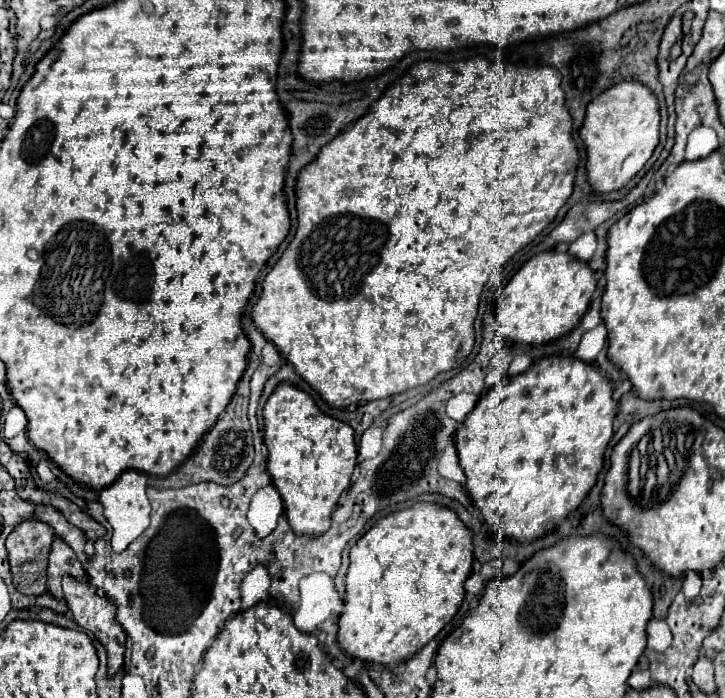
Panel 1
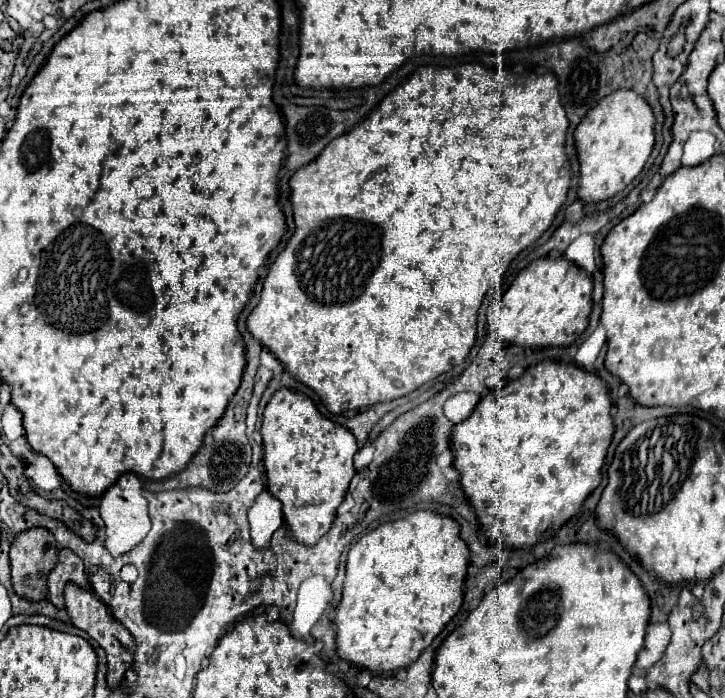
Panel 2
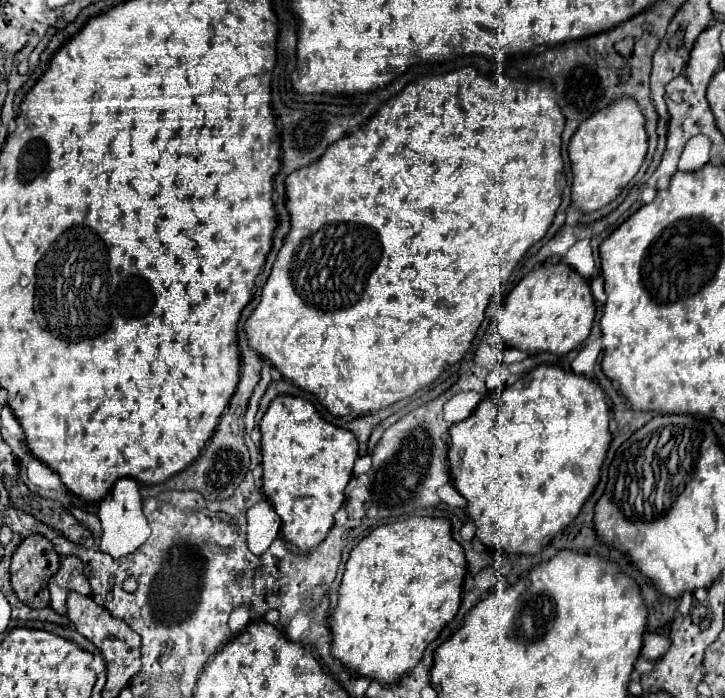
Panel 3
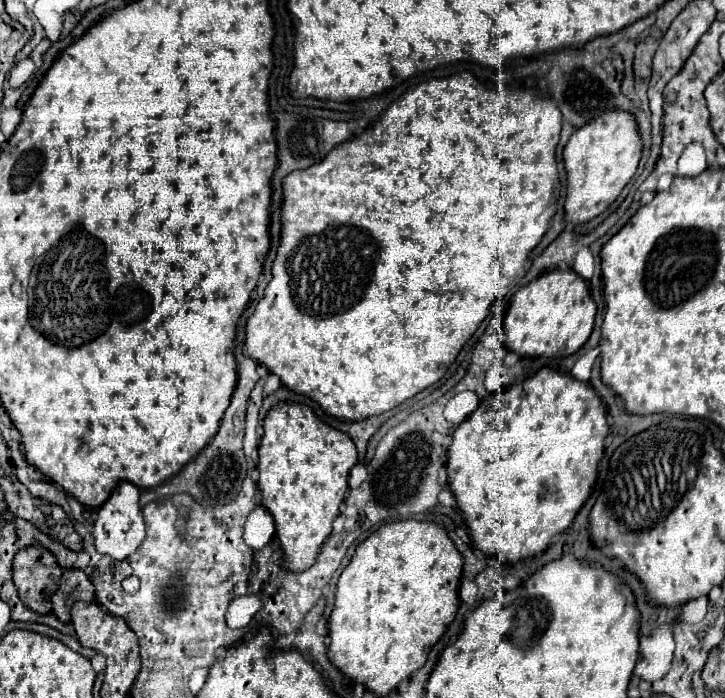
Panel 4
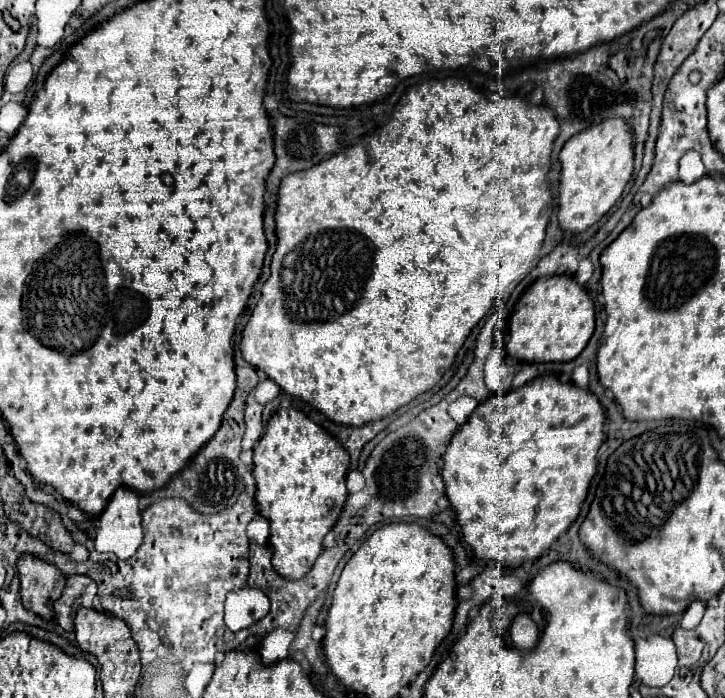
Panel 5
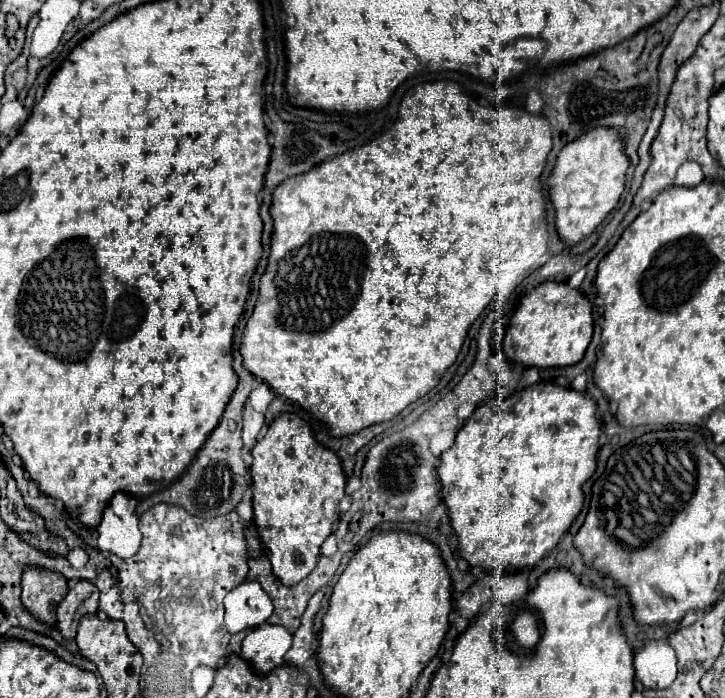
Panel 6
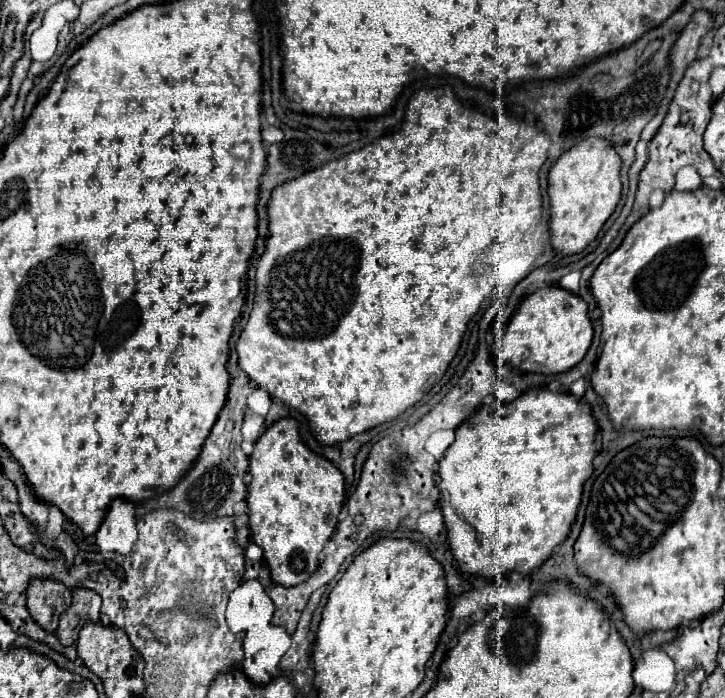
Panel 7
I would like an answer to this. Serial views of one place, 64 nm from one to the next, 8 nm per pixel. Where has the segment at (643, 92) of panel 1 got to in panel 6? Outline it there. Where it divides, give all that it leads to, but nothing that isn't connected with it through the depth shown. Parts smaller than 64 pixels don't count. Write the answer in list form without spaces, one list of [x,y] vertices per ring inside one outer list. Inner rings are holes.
[[[594,128],[582,134],[572,144],[566,144],[556,160],[550,176],[550,196],[556,210],[558,236],[568,244],[578,244],[612,212],[626,186],[626,172],[630,160],[624,150],[624,140],[618,128]]]

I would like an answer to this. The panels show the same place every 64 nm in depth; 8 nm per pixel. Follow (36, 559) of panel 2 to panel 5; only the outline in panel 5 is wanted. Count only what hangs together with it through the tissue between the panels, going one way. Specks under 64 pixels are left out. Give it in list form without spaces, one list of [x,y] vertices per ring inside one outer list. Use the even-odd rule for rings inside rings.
[[[24,554],[18,558],[18,578],[20,578],[20,598],[22,604],[46,618],[54,618],[52,604],[60,598],[60,592],[64,588],[64,574],[50,562],[34,556]]]

